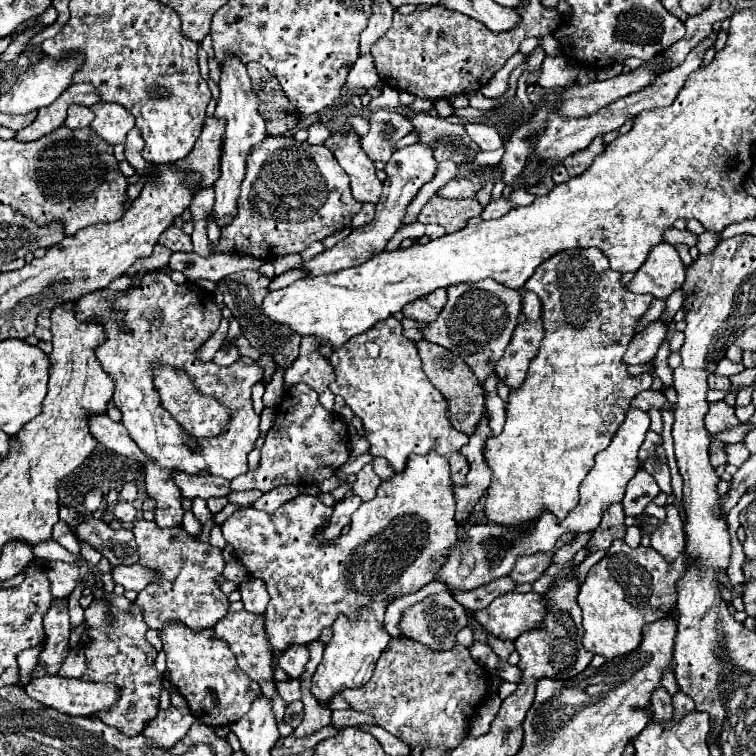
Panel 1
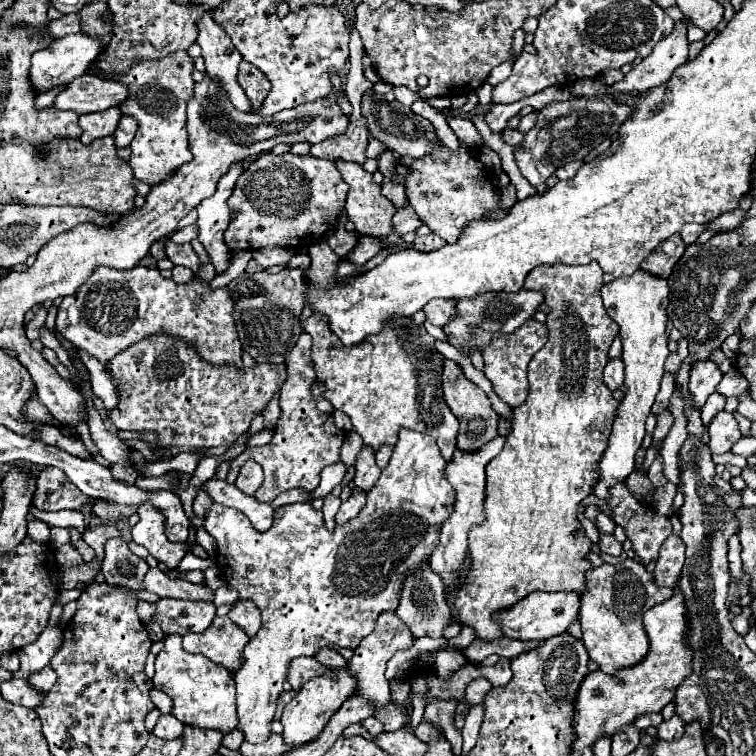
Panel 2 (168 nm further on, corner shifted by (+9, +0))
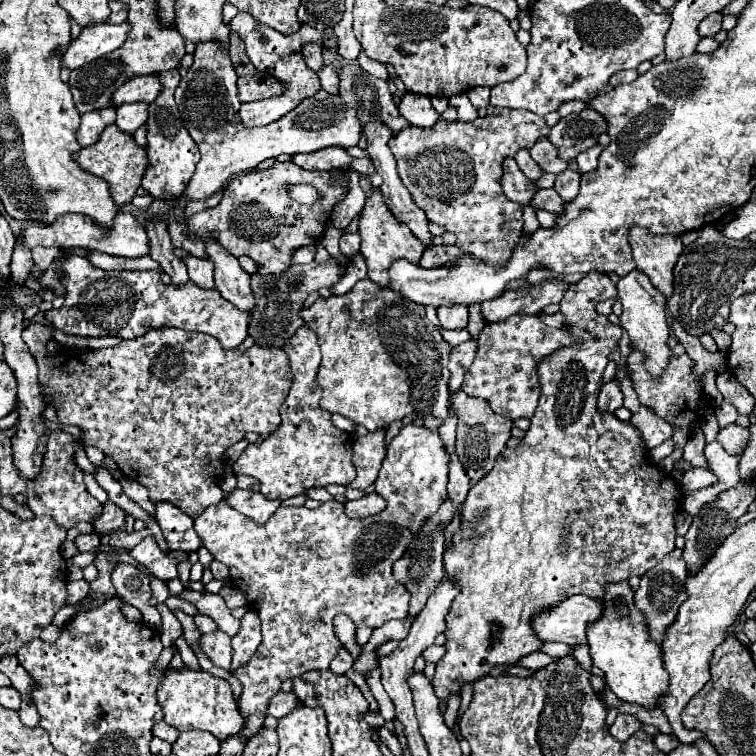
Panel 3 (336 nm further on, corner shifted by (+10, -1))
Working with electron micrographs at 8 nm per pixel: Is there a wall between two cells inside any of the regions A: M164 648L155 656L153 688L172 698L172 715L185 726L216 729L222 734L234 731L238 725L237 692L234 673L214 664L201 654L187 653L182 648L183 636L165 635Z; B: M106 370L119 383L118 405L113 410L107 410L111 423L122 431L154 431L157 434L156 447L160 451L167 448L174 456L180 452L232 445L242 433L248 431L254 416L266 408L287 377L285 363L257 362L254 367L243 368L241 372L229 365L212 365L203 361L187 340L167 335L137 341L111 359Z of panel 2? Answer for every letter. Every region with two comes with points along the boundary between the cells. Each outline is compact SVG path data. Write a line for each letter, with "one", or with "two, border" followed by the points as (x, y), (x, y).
A: one
B: one

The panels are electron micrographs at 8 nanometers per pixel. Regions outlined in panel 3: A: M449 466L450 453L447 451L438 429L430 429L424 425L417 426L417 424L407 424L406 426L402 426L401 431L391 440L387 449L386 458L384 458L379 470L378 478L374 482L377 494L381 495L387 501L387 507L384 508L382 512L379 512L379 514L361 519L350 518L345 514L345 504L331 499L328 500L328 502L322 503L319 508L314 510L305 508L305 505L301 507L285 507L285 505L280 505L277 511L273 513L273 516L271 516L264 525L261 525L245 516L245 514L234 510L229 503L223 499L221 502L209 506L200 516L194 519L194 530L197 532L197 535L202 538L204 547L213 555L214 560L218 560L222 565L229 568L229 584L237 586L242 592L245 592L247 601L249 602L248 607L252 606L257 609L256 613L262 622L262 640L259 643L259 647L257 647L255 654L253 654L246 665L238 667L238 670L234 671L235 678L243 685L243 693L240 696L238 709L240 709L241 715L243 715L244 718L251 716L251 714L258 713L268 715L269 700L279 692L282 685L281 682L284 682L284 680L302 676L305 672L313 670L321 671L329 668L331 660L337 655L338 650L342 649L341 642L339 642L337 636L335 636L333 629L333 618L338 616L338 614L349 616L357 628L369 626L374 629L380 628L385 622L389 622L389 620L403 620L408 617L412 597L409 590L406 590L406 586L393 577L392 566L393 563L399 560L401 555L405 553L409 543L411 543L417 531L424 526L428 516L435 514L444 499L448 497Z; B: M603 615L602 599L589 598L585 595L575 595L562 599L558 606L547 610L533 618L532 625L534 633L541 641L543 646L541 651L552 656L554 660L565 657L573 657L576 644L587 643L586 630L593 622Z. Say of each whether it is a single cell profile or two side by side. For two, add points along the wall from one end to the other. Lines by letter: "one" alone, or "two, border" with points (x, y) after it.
A: one
B: two, border (544, 643), (547, 641), (564, 642), (574, 646)

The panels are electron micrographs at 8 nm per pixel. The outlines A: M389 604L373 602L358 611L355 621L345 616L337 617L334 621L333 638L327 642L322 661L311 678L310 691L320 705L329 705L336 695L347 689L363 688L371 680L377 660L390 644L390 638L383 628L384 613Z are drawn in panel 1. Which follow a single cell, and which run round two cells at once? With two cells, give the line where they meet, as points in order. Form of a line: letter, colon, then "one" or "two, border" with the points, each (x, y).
A: one

